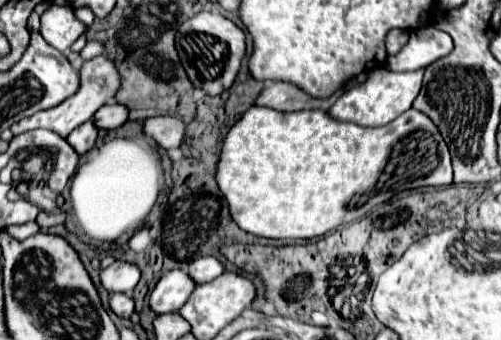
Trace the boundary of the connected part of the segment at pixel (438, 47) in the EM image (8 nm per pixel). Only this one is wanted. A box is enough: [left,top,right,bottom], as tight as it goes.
[384,28,454,72]

